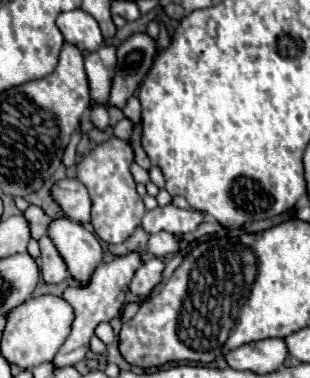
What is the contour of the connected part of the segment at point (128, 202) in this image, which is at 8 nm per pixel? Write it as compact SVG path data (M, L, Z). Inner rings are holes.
M111 138L111 146L109 146L109 140L105 140L103 144L97 144L93 148L93 152L87 154L83 158L83 162L77 166L77 178L85 184L85 188L89 190L89 196L93 200L91 224L95 228L95 234L105 244L125 242L133 234L133 230L141 224L145 214L143 200L137 194L136 182L129 172L129 164L132 163L133 159L129 159L128 150L132 150L132 147L129 144L125 144L125 146L123 144L125 142L121 142L117 138ZM128 206L135 208L137 211L131 212Z

